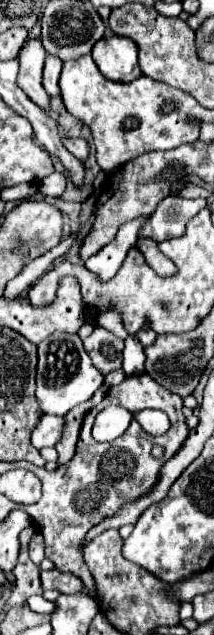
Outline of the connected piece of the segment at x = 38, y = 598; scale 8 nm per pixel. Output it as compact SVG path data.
M32 595L32 597L28 597L28 601L26 601L28 605L30 605L30 609L32 611L36 611L36 613L48 613L48 615L52 615L56 609L58 609L58 605L56 603L50 603L50 601L46 601L42 595Z

